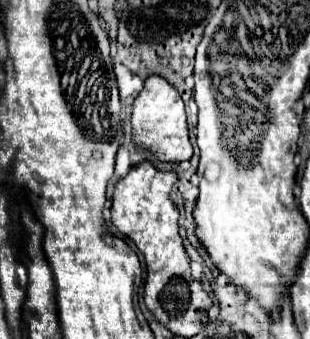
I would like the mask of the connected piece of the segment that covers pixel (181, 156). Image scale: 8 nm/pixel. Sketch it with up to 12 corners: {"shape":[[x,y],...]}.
{"shape":[[163,77],[133,101],[133,145],[191,159],[183,99]]}

